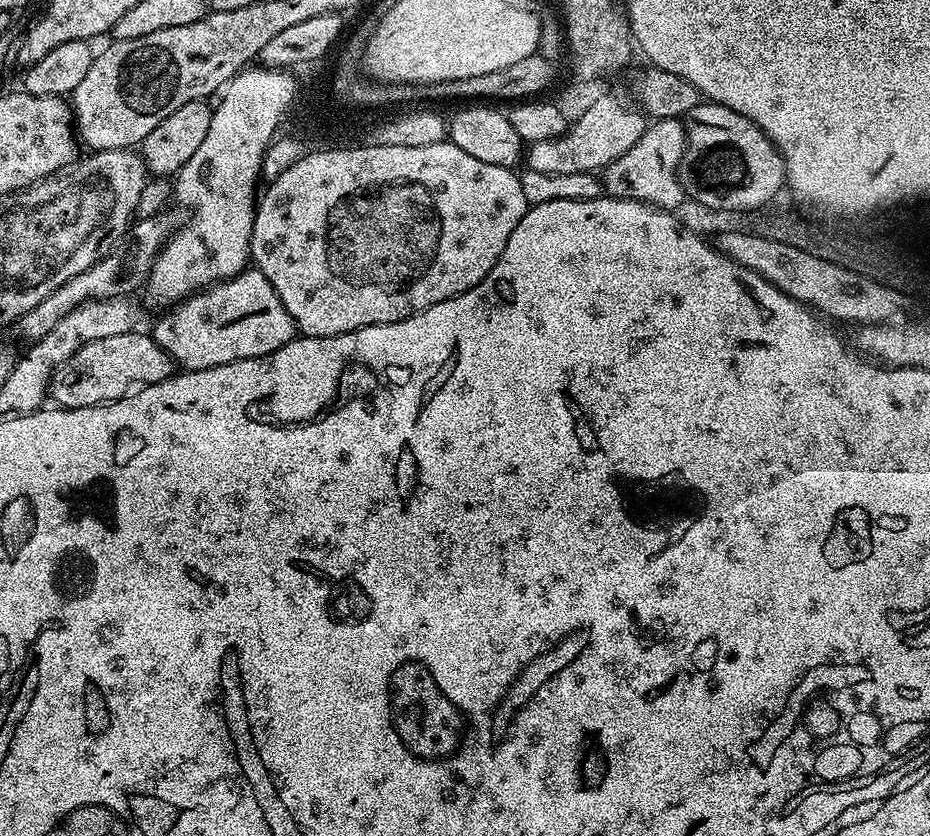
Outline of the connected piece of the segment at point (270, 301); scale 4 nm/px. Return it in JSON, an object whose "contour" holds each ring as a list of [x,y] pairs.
{"contour":[[[249,266],[238,275],[213,284],[210,288],[202,288],[186,297],[179,304],[169,307],[165,316],[156,320],[156,325],[150,328],[151,336],[158,346],[166,350],[166,354],[181,369],[197,372],[214,366],[229,364],[235,360],[258,358],[286,346],[291,340],[297,339],[296,323],[290,318],[286,306],[274,294],[274,286],[266,282],[266,274],[262,274],[255,266]]]}

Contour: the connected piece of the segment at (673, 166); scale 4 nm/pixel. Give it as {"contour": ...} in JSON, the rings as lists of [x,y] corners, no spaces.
{"contour":[[[653,119],[645,127],[642,138],[603,169],[603,191],[610,196],[621,196],[623,200],[642,200],[655,208],[676,210],[686,200],[678,175],[684,142],[684,125],[679,119]]]}

